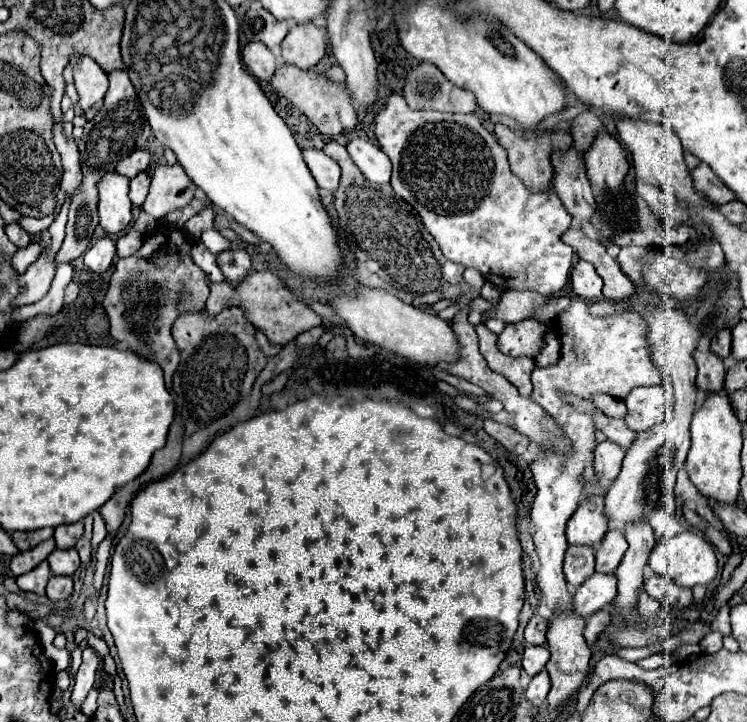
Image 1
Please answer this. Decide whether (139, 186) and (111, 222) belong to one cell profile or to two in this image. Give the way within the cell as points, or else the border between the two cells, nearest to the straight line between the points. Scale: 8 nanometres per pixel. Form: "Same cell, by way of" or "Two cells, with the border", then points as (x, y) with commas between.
Two cells, with the border (131, 180), (129, 184), (129, 196), (130, 201), (133, 203), (135, 209)

